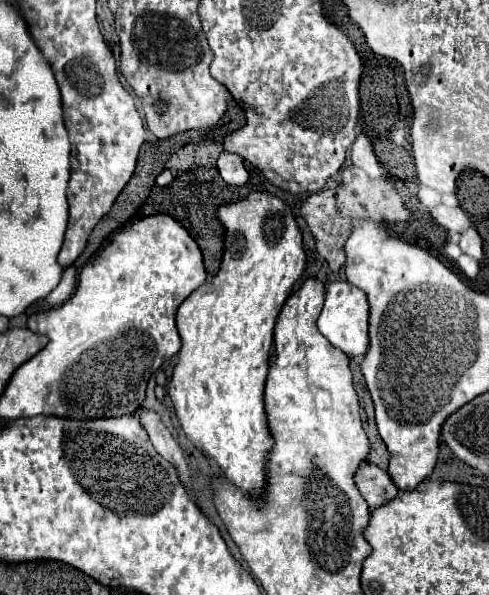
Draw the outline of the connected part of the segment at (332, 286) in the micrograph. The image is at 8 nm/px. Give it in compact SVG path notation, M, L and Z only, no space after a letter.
M330 281L326 285L326 301L318 317L320 333L348 357L364 357L370 347L368 339L368 299L366 293L348 281Z

